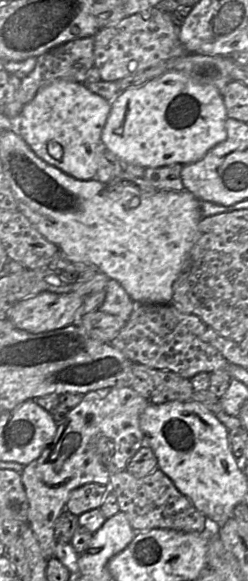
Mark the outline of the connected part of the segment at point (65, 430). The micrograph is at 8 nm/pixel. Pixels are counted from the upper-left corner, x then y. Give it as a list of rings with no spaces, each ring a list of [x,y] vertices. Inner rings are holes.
[[[131,387],[88,392],[58,425],[55,436],[41,455],[25,466],[21,476],[29,501],[27,523],[46,558],[54,557],[57,545],[55,522],[65,509],[71,492],[87,483],[108,485],[111,476],[125,471],[131,458],[144,446],[139,419],[149,404]],[[102,436],[111,438],[115,444],[114,455],[108,466],[103,463],[97,449],[98,439]]]

